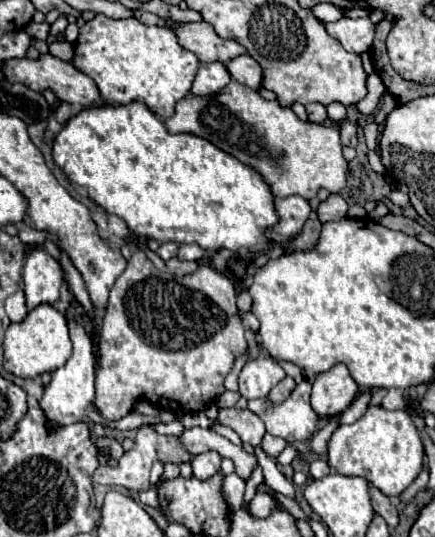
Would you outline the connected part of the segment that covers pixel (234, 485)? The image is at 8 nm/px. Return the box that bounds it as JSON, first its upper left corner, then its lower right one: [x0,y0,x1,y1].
[223,475,245,511]

